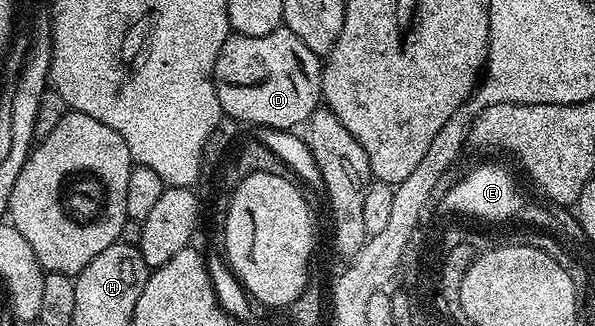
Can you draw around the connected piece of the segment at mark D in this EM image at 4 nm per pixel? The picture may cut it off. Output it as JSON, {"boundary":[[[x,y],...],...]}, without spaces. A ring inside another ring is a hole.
{"boundary":[[[284,25],[272,33],[264,33],[264,37],[231,33],[214,66],[214,88],[222,114],[240,125],[251,123],[254,129],[301,128],[322,103],[323,66],[323,60]]]}

